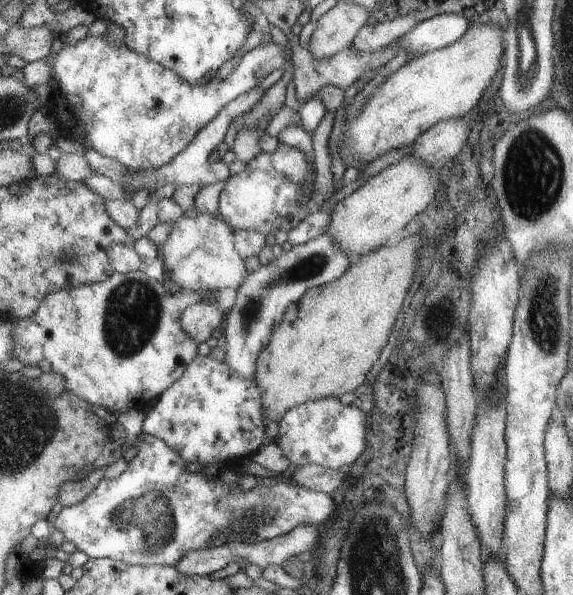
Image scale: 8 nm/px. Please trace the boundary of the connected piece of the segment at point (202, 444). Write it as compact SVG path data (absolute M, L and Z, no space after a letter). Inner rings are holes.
M196 354L186 364L182 375L174 380L156 397L148 413L144 415L141 432L161 439L177 453L185 463L201 463L203 466L218 464L230 459L242 460L252 456L262 446L264 425L261 418L261 391L254 379L240 377L222 360L215 360L209 354Z

